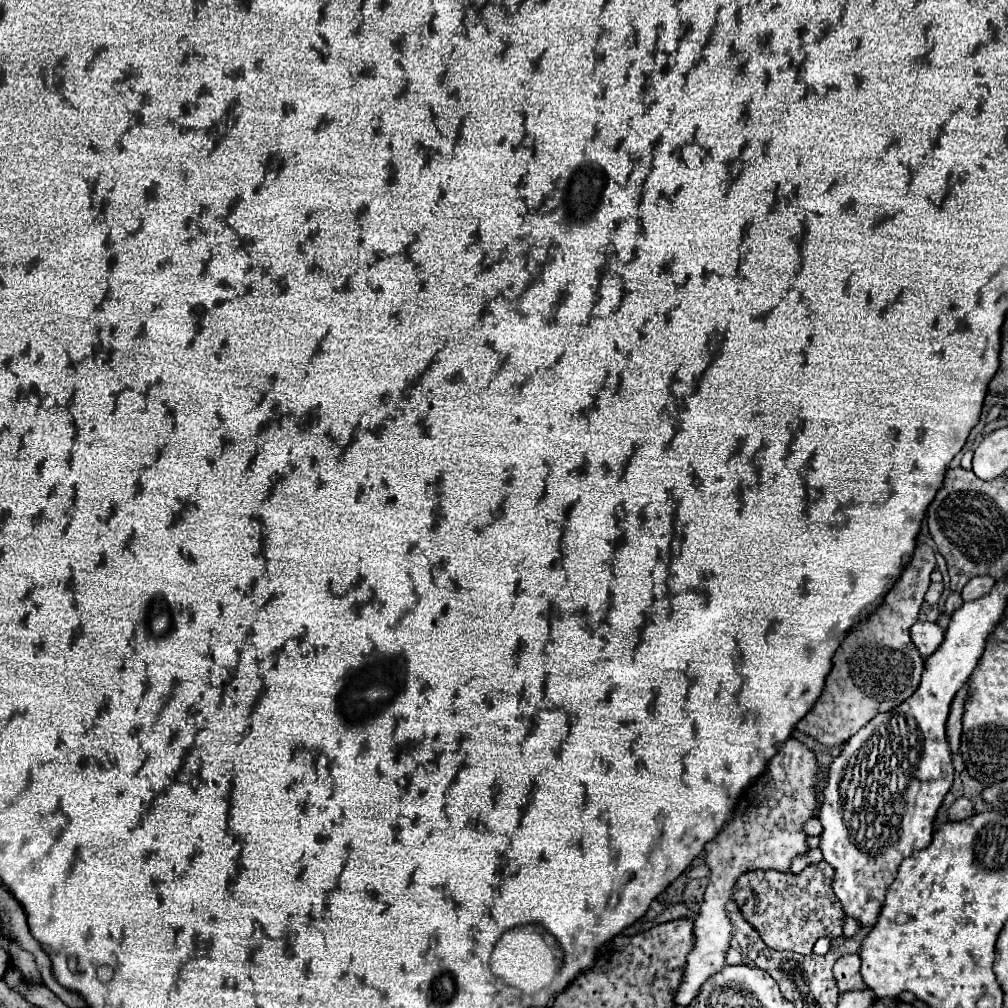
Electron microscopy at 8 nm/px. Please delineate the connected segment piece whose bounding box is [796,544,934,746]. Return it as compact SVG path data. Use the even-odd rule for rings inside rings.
M918 544L910 564L888 592L878 612L852 628L836 650L832 660L834 668L828 674L822 696L796 724L798 730L814 736L826 746L842 744L862 726L866 726L876 714L896 708L918 690L924 658L910 640L910 626L918 622L918 612L924 602L924 594L928 592L932 570L934 550L928 544Z

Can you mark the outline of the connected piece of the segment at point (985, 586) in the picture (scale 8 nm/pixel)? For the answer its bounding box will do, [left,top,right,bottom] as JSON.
[961,576,995,602]

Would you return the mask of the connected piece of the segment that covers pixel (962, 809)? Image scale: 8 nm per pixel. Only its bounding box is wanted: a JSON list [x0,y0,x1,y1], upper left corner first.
[950,796,974,820]

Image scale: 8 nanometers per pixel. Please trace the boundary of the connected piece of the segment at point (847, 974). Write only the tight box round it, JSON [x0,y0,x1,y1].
[834,954,866,992]

